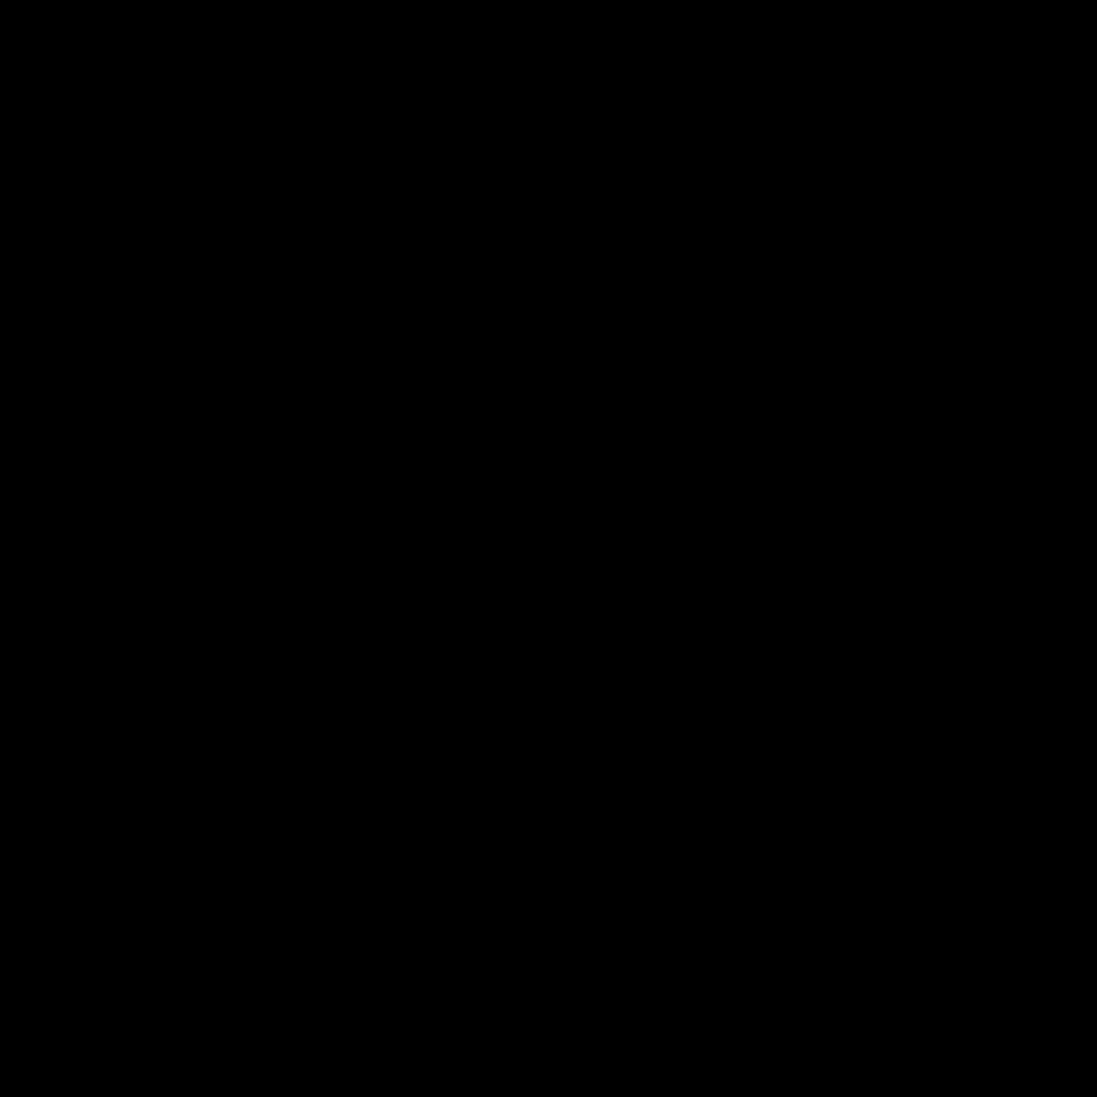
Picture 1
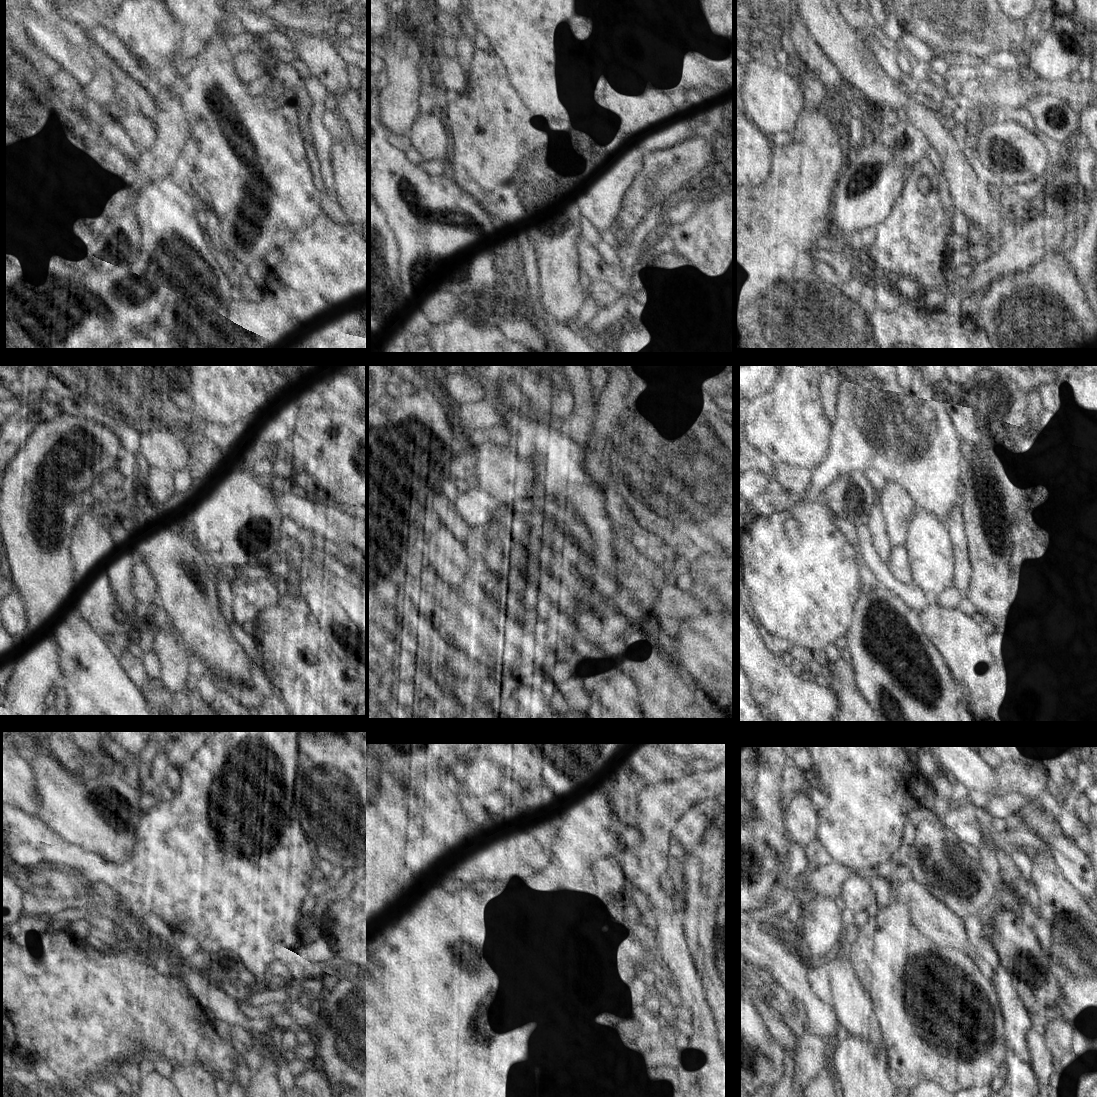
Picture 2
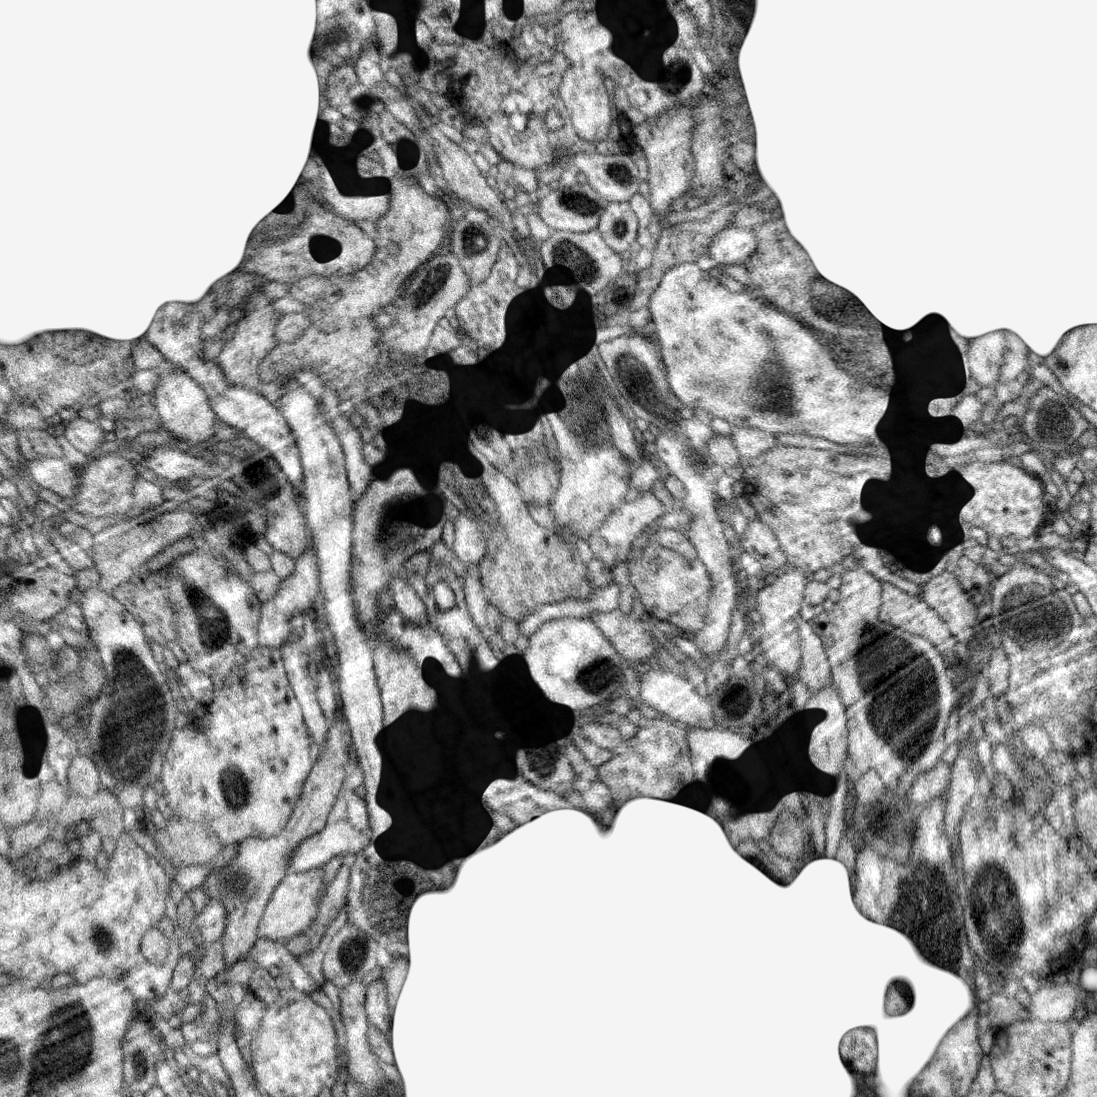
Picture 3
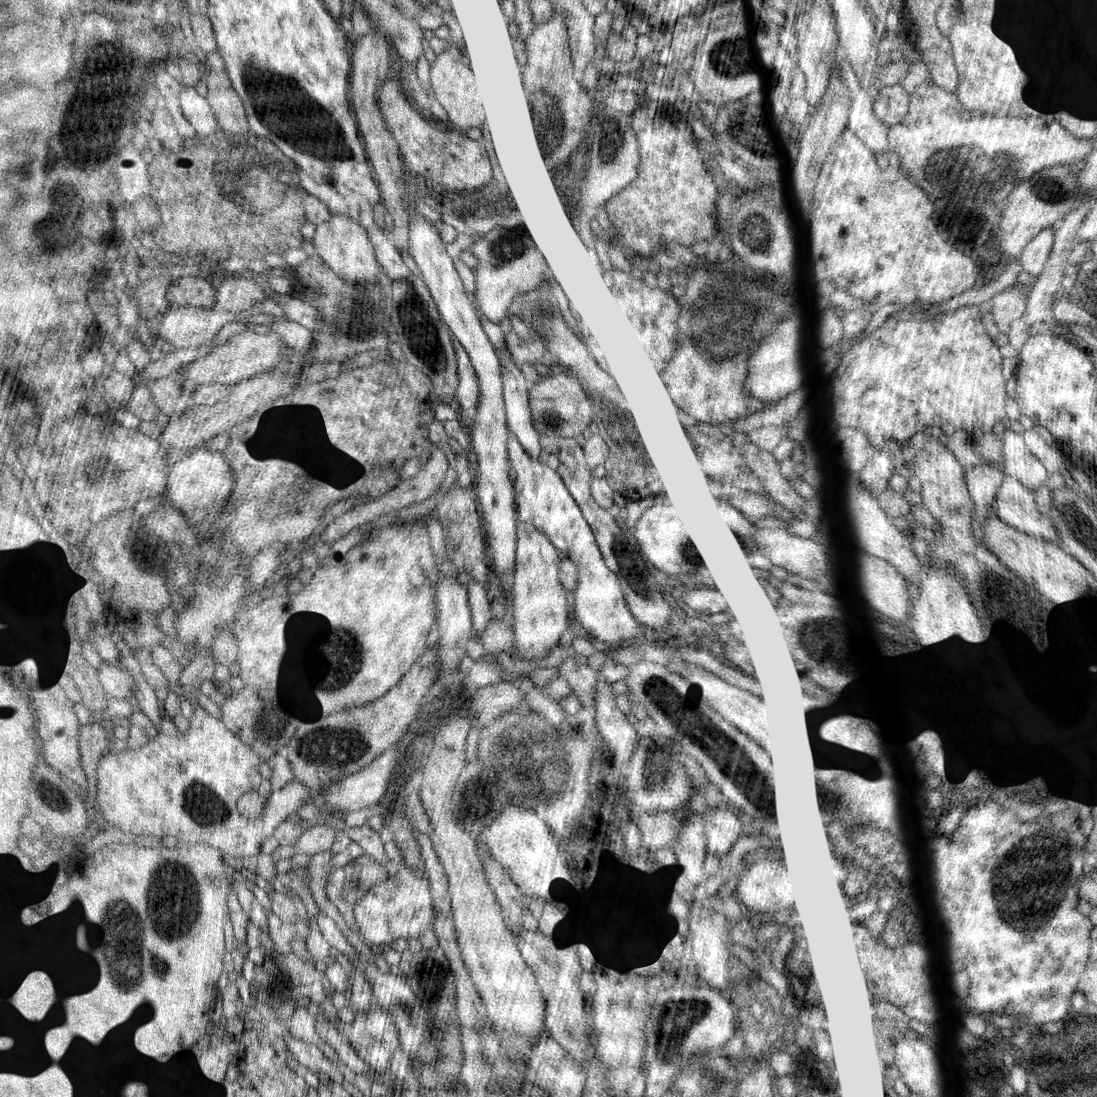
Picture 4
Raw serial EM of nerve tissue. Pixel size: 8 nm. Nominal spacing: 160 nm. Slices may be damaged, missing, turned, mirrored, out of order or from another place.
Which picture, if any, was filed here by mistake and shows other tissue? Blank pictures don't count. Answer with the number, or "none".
none

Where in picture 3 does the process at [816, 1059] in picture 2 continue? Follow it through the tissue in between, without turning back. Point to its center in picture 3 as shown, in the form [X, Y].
[761, 822]

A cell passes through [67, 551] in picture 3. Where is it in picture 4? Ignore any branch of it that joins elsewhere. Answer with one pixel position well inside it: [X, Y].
[176, 405]

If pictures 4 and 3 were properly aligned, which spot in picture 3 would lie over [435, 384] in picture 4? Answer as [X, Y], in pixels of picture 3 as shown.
[262, 509]

